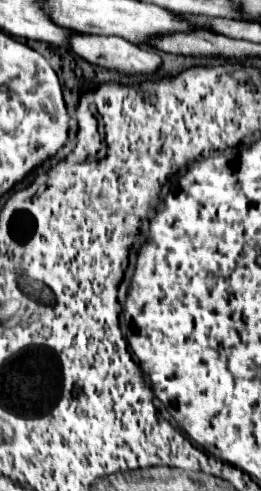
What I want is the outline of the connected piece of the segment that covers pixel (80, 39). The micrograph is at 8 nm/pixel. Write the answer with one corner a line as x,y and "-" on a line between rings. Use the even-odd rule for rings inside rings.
70,34
68,44
88,62
126,74
152,74
160,66
160,56
154,50
144,50
120,36

